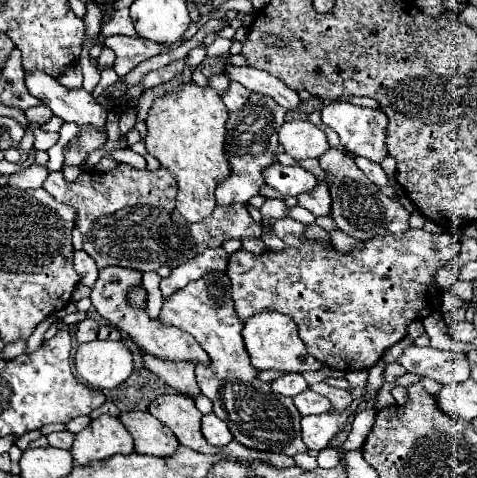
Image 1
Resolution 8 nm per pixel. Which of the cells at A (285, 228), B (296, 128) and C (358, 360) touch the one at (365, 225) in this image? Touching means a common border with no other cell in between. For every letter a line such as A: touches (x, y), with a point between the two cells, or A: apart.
A: apart
B: touches (323, 152)
C: touches (387, 234)

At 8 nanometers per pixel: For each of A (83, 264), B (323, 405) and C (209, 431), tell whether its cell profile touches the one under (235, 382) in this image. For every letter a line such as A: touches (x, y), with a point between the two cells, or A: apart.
A: apart
B: touches (296, 407)
C: touches (225, 423)

